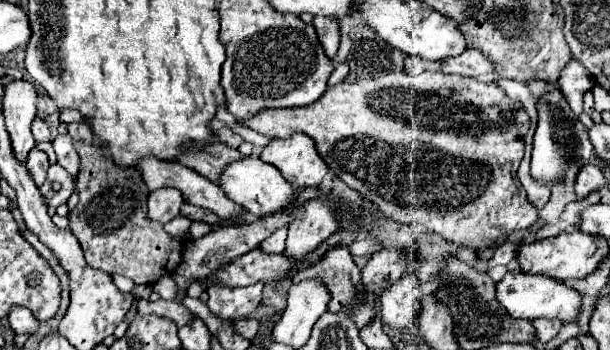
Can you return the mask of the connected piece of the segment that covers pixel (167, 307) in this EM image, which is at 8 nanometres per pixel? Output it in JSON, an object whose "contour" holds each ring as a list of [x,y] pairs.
{"contour":[[[138,300],[136,304],[138,308],[138,314],[156,314],[160,318],[168,318],[172,320],[178,328],[190,324],[194,320],[194,314],[180,302],[174,302],[174,300],[156,300],[156,302],[148,302],[148,300]]]}

